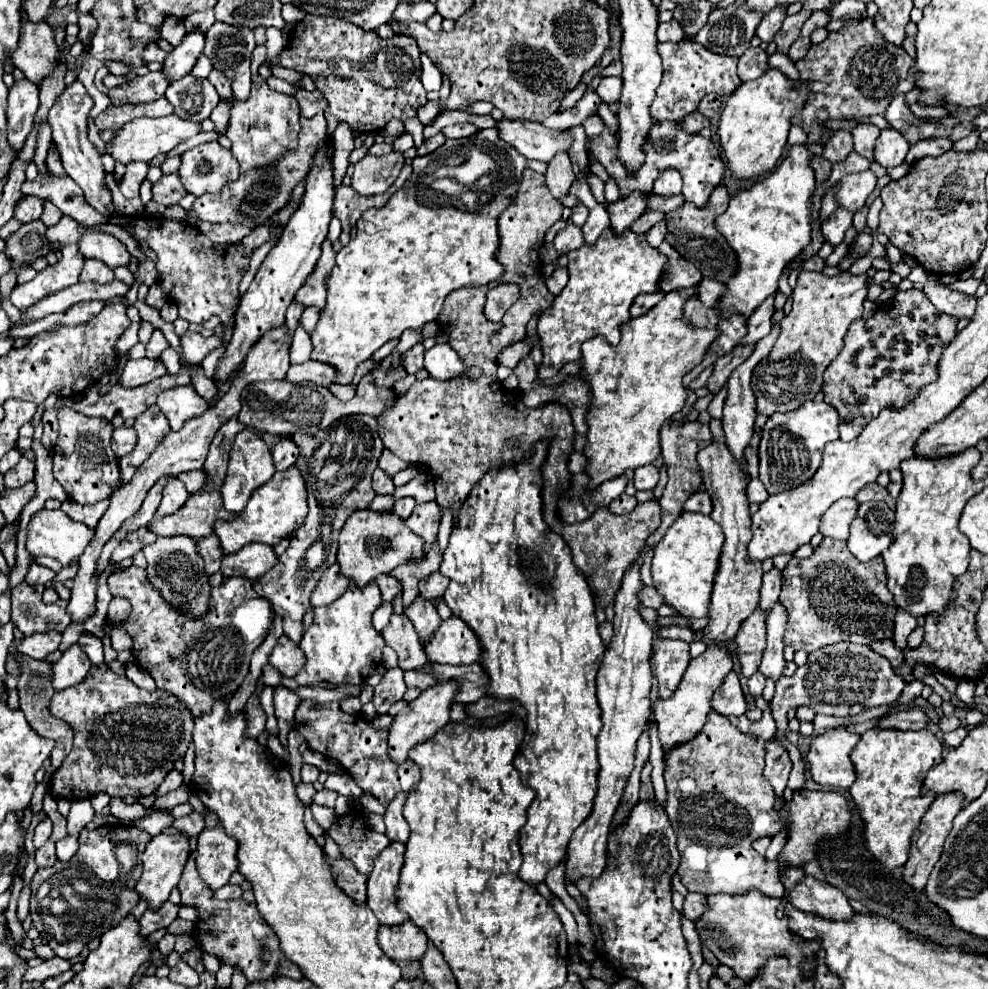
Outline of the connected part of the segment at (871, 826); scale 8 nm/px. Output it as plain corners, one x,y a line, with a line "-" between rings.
872,728
862,734
850,758
858,776
850,786
850,796
864,822
864,846
886,868
904,866
908,860
910,836
934,802
934,794
922,796
920,790
926,772
942,762
942,742
928,728
916,732

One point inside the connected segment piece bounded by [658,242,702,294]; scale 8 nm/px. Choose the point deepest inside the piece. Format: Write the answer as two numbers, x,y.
680,274

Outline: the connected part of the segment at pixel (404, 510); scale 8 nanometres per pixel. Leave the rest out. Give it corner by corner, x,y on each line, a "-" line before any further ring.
402,498
402,500
398,500
398,502
394,504
392,512
394,512
396,516
400,516
400,520
406,520
406,518
410,516
410,512
414,510
414,506
416,506
416,500
414,500
414,498

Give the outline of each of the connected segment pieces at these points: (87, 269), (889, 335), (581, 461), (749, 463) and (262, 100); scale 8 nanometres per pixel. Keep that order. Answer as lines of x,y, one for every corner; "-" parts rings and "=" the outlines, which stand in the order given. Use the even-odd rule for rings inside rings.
84,258
84,268
80,272
80,280
92,280
98,284
106,284
114,280
114,272
98,258
=
920,290
898,292
886,304
880,304
868,320
860,318
850,324
844,336
844,348
826,368
824,382
822,382
824,402
830,404
840,416
838,428
840,428
842,442
854,440
862,432
862,428
870,420
874,420
874,416
878,416
882,408
908,406
926,384
938,378
938,362
942,358
944,348
956,336
956,324
958,318
940,312
934,304
930,304
930,300
926,300
926,296
922,296
=
572,452
568,461
568,468
570,472
572,474
583,473
584,466
586,466
586,458
582,456
582,452
=
754,434
750,444
746,446
746,452
744,452
744,460
746,460
746,470
752,478
758,476
758,442
760,442
760,436
=
258,74
252,76
252,92
248,100
234,100
234,104
230,106
230,124
226,132
232,142
232,156
238,160
242,172
272,164
286,150
294,150
298,146
298,112
300,108
294,96
272,90

